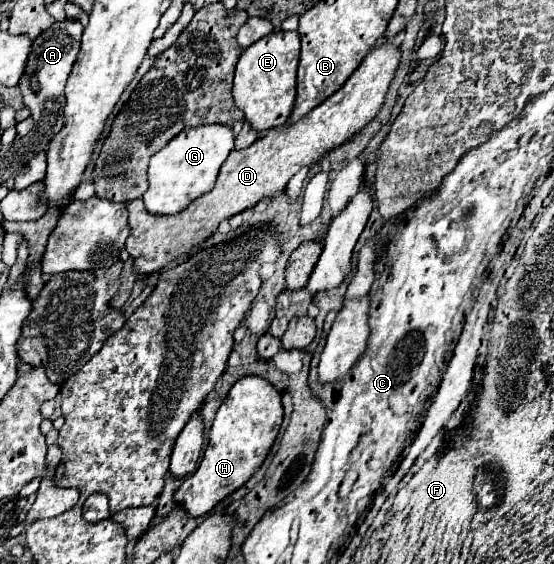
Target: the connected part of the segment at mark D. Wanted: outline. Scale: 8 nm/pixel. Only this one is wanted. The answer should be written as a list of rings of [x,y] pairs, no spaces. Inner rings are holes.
[[[394,40],[382,42],[372,52],[368,52],[344,88],[308,112],[302,120],[290,126],[268,130],[266,138],[256,140],[246,150],[232,150],[220,168],[216,186],[206,196],[188,206],[188,210],[172,216],[152,216],[146,212],[142,198],[128,202],[126,210],[130,212],[132,234],[126,240],[126,250],[134,258],[134,274],[138,278],[148,278],[156,272],[162,272],[172,262],[184,260],[184,256],[188,256],[196,246],[200,246],[218,230],[222,220],[254,208],[262,200],[272,200],[286,188],[288,180],[300,168],[320,162],[328,152],[360,134],[362,128],[380,112],[388,86],[400,64],[400,54],[400,46],[396,46]]]

